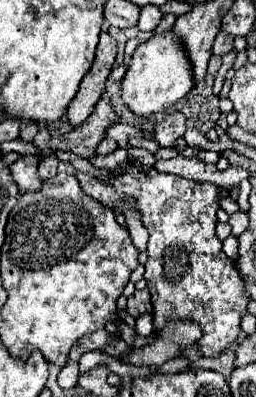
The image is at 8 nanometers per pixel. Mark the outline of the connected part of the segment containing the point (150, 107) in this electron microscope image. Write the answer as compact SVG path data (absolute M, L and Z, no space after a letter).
M163 33L163 35L153 35L149 41L141 43L135 49L127 73L121 81L121 99L133 115L147 117L173 107L191 89L193 81L191 81L191 69L187 69L187 57L179 53L175 37L171 37L171 33Z

